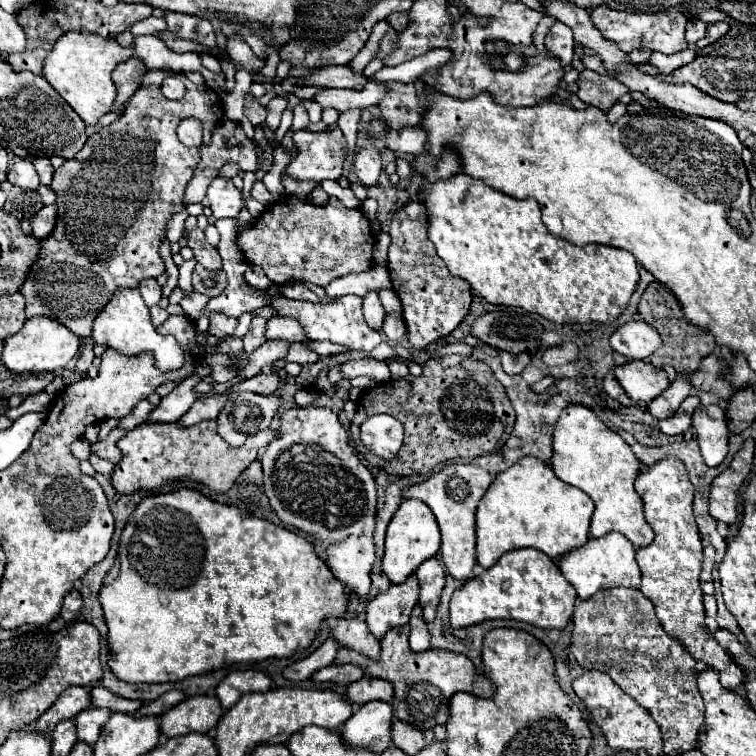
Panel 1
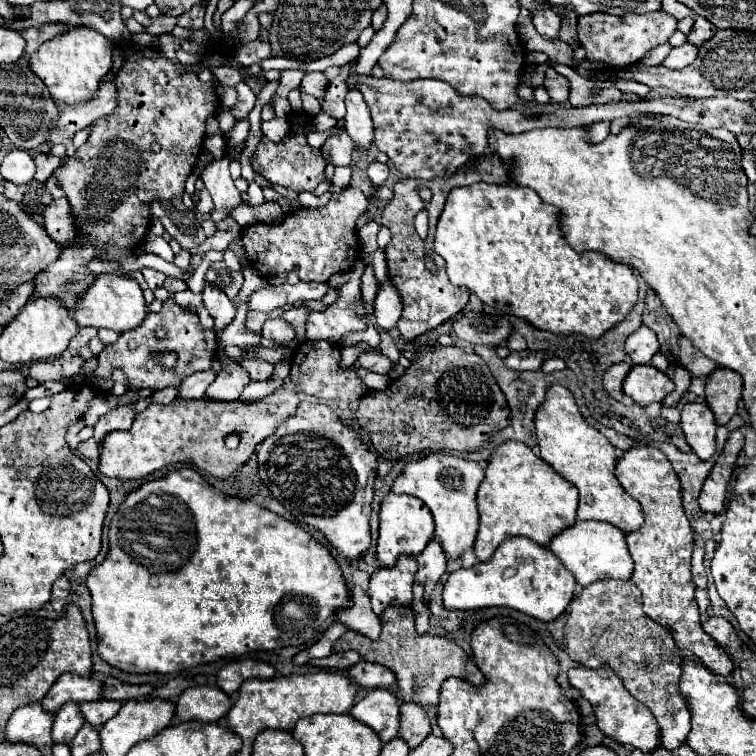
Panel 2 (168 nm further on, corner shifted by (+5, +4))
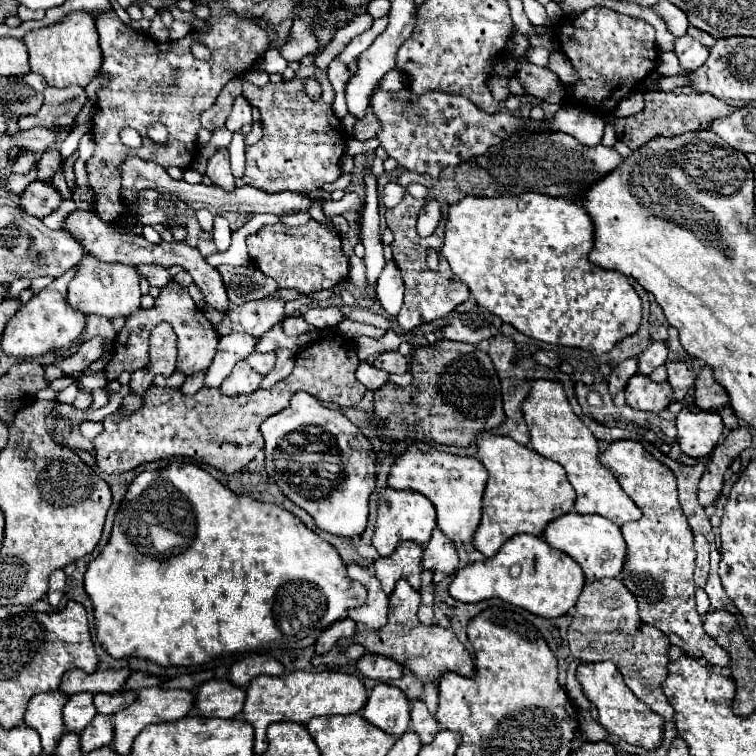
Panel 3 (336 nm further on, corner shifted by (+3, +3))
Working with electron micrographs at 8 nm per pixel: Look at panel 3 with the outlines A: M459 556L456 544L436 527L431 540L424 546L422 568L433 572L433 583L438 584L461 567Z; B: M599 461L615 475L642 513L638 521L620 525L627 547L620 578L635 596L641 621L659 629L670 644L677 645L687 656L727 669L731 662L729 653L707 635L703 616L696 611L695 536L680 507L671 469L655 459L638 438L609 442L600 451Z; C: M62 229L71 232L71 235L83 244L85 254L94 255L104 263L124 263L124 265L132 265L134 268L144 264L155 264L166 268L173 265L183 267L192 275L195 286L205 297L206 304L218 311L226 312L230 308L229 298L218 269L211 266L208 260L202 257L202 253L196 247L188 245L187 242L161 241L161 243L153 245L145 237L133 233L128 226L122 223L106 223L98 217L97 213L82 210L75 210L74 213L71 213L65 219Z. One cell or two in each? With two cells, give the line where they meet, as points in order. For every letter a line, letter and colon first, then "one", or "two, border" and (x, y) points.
A: one
B: one
C: one

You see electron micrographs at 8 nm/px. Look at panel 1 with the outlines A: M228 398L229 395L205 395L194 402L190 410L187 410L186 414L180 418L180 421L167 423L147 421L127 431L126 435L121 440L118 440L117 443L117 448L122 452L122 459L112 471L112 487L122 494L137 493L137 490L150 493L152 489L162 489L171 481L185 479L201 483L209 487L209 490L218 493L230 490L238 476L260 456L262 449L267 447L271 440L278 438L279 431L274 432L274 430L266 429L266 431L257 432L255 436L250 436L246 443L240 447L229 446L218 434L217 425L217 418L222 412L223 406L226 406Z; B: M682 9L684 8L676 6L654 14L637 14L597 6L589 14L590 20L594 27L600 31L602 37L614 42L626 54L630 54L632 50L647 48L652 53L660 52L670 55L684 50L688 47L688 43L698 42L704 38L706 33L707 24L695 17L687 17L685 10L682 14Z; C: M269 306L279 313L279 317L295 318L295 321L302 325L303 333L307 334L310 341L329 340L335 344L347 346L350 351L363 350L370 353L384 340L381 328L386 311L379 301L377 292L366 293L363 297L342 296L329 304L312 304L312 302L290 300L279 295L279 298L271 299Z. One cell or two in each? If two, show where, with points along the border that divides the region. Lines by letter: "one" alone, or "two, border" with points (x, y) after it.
A: two, border (216, 420), (206, 419), (191, 425), (178, 421)
B: two, border (690, 18), (684, 26), (684, 36), (689, 42)
C: two, border (363, 297), (363, 317), (372, 328), (380, 331)

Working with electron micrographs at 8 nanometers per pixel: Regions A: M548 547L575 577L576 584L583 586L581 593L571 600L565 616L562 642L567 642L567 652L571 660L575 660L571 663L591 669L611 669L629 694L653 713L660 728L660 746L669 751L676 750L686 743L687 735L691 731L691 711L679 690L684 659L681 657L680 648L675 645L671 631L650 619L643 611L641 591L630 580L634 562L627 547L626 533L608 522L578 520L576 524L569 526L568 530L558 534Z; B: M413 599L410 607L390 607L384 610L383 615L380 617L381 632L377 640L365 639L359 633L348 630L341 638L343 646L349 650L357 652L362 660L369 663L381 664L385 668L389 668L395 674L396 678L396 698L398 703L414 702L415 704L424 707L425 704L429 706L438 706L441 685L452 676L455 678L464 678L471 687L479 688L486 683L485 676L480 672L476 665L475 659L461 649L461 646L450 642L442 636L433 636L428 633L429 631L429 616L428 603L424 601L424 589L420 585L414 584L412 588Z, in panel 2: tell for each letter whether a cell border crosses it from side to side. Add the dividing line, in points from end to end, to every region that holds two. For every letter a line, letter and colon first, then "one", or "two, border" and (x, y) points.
A: two, border (629, 580), (618, 578), (597, 579), (583, 588)
B: two, border (410, 606), (415, 630), (419, 634), (427, 633)

